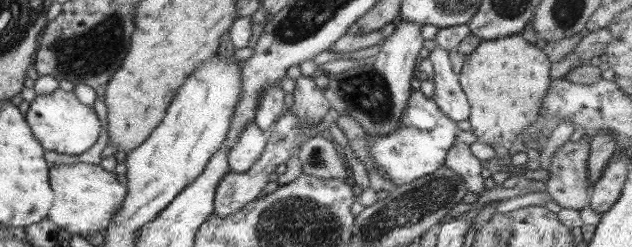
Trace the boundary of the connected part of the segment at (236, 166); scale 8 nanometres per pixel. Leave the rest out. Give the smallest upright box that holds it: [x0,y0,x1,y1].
[228,121,268,173]

